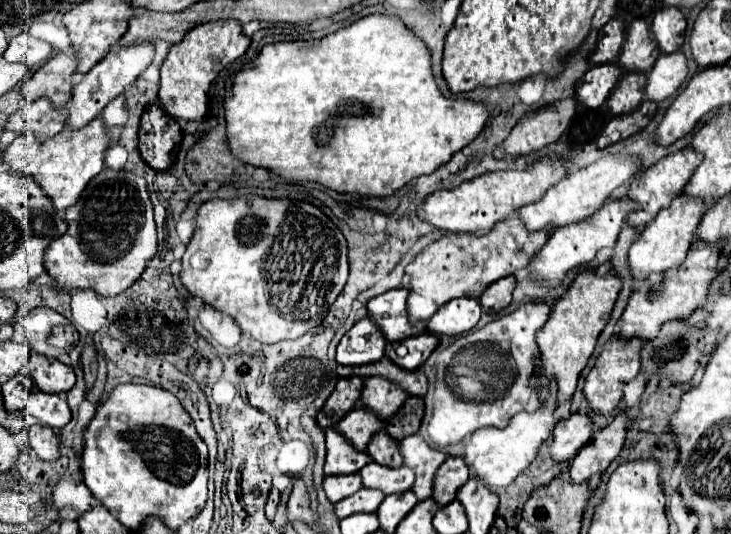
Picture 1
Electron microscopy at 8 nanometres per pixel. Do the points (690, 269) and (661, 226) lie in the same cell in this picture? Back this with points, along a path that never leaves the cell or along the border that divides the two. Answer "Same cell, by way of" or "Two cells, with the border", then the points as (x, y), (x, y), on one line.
Two cells, with the border (637, 287), (647, 284), (651, 274), (664, 274), (672, 269), (679, 268), (685, 261), (687, 252), (694, 241)

